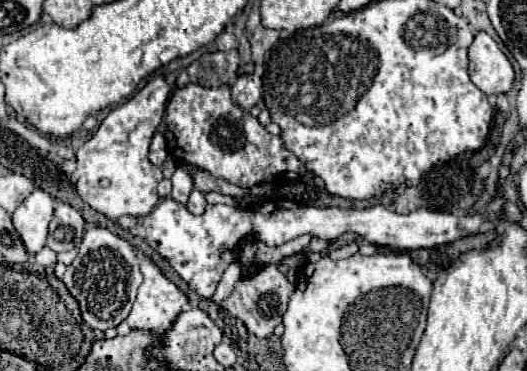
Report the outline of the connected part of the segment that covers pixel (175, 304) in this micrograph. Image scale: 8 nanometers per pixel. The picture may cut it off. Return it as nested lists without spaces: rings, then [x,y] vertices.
[[[148,257],[142,261],[142,275],[144,281],[126,321],[132,329],[164,333],[164,329],[168,329],[176,319],[176,313],[188,307],[188,297],[170,279],[166,279],[166,275]]]

